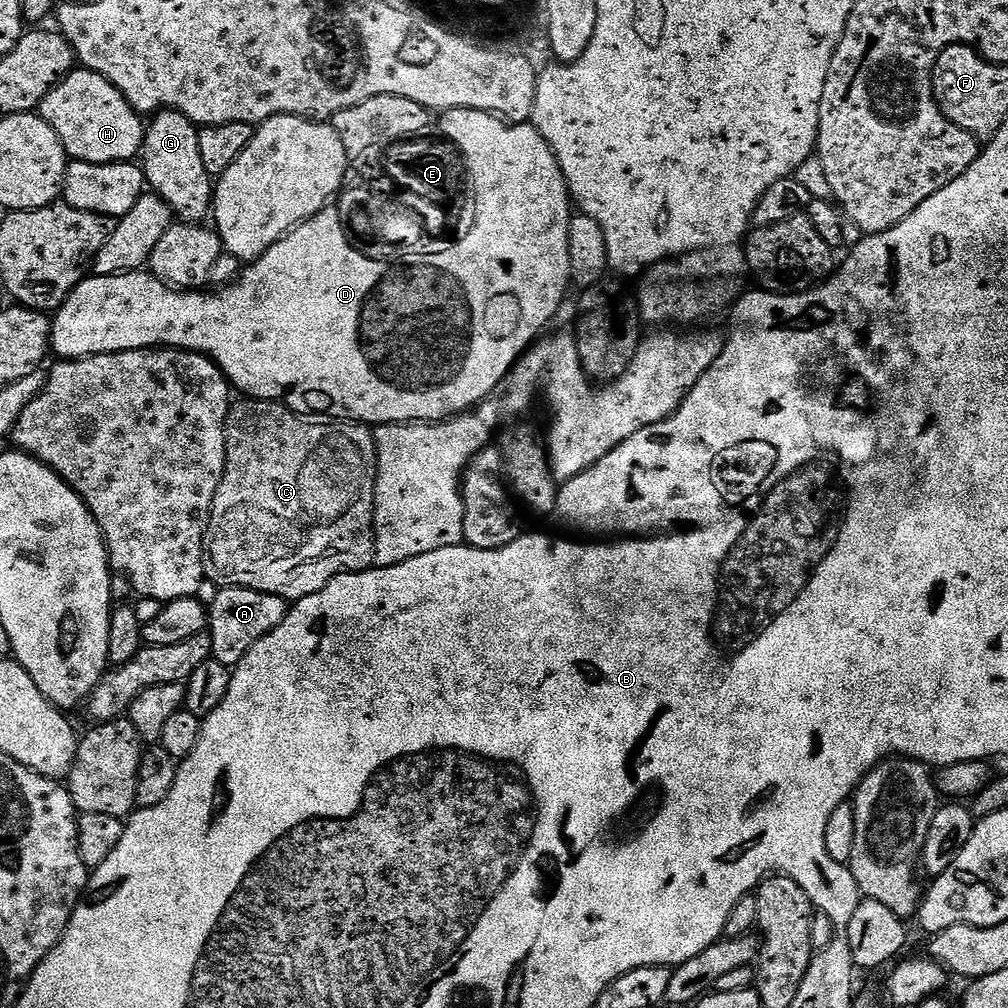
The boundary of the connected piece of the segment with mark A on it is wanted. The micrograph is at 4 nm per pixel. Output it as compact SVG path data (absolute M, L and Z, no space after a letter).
M221 588L208 608L208 626L206 634L212 643L211 659L225 664L228 669L235 669L246 658L250 646L270 630L274 630L288 617L289 601L272 594L262 594L249 588Z

